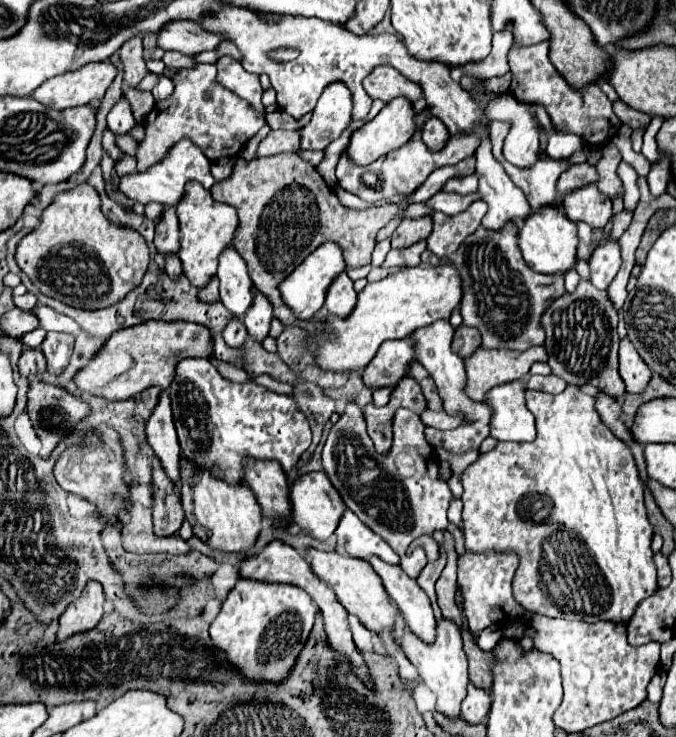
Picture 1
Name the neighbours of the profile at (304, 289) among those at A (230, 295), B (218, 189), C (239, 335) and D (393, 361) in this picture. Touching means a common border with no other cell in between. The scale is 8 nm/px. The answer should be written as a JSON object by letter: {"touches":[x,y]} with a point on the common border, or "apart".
{"A":"apart","B":{"touches":[296,267]},"C":"apart","D":"apart"}

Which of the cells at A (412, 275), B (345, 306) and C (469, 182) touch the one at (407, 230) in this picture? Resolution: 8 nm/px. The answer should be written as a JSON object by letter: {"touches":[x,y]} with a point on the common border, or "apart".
{"A":"apart","B":"apart","C":"apart"}

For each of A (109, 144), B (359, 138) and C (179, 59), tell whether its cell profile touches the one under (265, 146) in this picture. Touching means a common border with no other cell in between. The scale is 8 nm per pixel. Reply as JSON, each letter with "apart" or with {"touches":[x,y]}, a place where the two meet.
{"A":"apart","B":"apart","C":"apart"}

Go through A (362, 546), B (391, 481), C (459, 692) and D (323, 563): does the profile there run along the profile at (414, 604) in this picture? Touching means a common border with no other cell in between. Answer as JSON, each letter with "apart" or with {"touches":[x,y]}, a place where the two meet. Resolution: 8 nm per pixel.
{"A":{"touches":[383,560]},"B":{"touches":[405,572]},"C":{"touches":[420,637]},"D":{"touches":[384,587]}}

